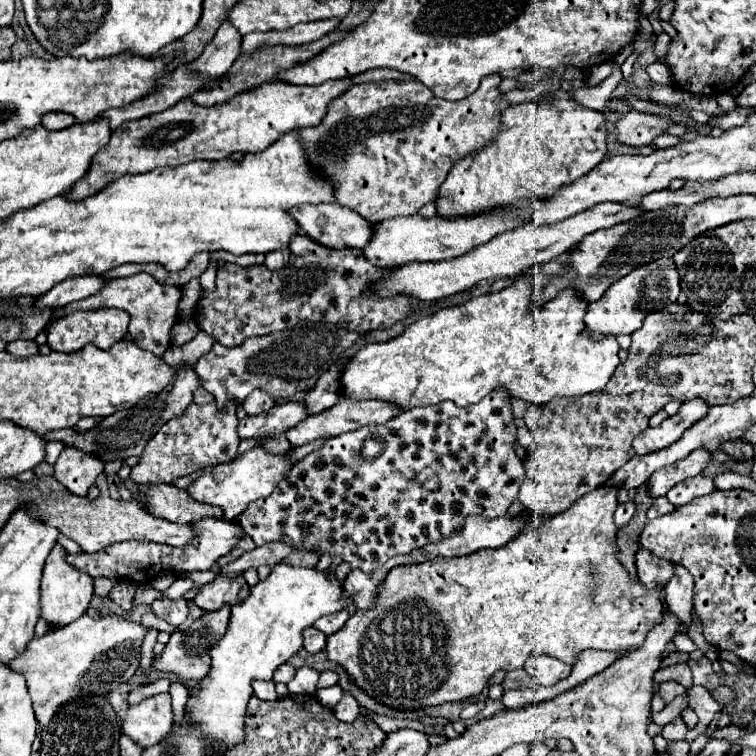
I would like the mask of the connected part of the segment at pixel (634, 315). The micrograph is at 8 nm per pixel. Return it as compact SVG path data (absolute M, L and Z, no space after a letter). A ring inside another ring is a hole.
M672 257L658 259L656 263L646 263L644 267L636 267L624 279L618 279L608 287L608 291L594 303L588 305L588 313L584 317L586 331L592 337L602 335L620 335L620 333L634 333L642 327L642 319L646 313L664 309L662 305L674 303L680 295L680 277L676 271L676 263Z

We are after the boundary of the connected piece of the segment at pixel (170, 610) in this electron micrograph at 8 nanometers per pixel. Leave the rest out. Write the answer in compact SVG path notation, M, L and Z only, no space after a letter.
M158 599L152 603L152 611L156 613L156 617L172 623L174 627L180 627L186 619L188 619L188 603L184 599L180 601L170 601L170 599Z

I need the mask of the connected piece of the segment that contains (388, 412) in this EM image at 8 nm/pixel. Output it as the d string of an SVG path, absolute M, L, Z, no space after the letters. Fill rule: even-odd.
M340 399L334 407L322 411L320 415L310 415L308 419L304 419L304 423L298 423L290 431L286 431L286 437L288 437L292 447L302 447L318 437L336 437L340 433L354 431L354 429L360 429L364 425L386 423L386 419L392 419L398 413L400 413L400 409L396 407L396 403L384 403L378 399L364 399L364 401L362 399Z

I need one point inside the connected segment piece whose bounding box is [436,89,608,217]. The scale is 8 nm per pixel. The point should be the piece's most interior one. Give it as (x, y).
(542, 145)

